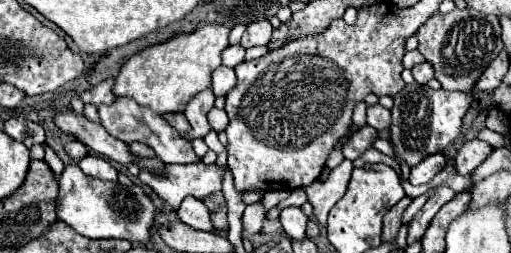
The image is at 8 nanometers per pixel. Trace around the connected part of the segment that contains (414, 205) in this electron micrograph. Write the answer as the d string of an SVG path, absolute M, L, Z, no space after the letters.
M423 194L423 196L419 196L419 198L413 198L413 202L409 204L409 208L405 210L405 216L403 216L403 224L405 224L405 222L411 222L413 214L415 214L415 212L417 212L417 210L419 210L423 204L425 204L427 196L429 196L429 194Z

